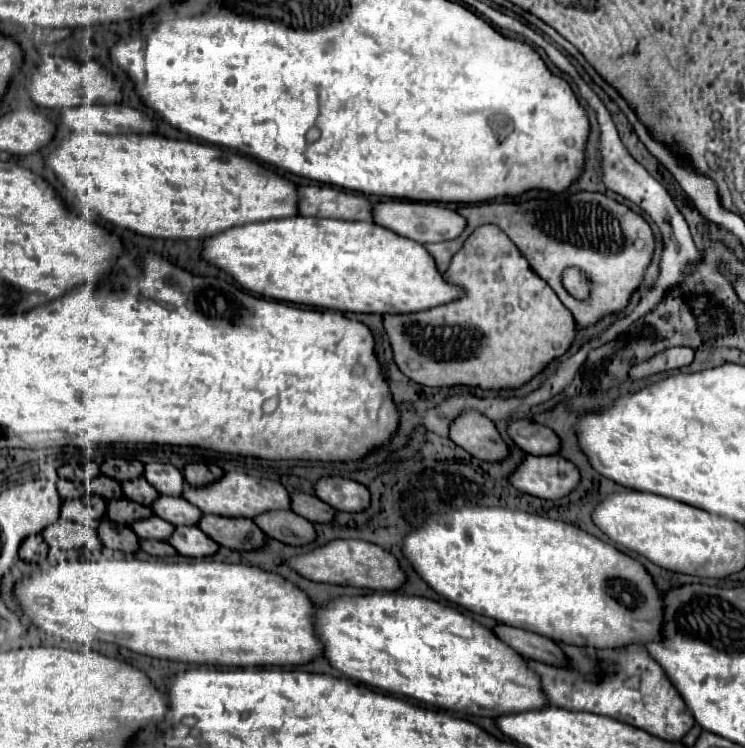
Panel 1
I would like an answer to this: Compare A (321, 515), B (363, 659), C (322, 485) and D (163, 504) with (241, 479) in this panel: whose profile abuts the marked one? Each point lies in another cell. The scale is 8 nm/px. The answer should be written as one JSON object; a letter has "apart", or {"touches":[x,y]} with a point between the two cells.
{"A":{"touches":[290,501]},"B":"apart","C":"apart","D":{"touches":[192,503]}}

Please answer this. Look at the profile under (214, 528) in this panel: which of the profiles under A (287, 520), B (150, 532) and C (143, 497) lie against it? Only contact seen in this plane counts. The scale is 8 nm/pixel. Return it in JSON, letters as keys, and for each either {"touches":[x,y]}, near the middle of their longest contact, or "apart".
{"A":{"touches":[258,527]},"B":"apart","C":"apart"}

